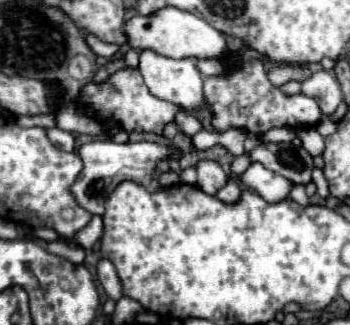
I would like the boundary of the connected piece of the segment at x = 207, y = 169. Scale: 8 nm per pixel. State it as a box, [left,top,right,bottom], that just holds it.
[196,161,228,195]

